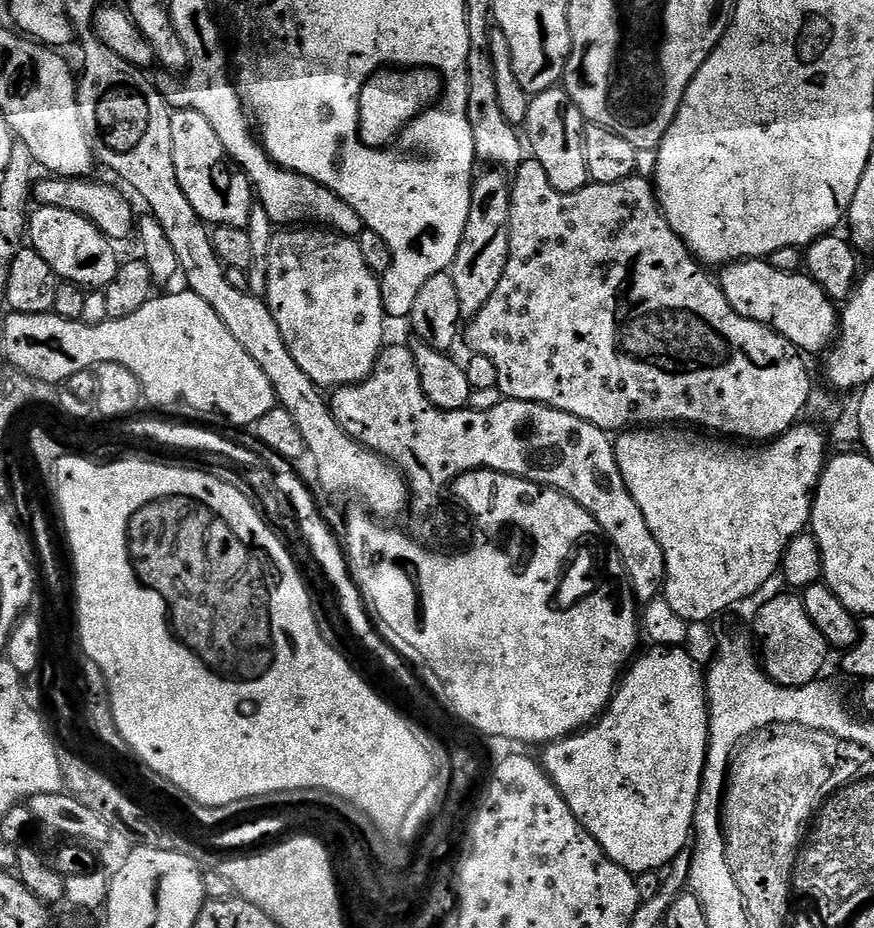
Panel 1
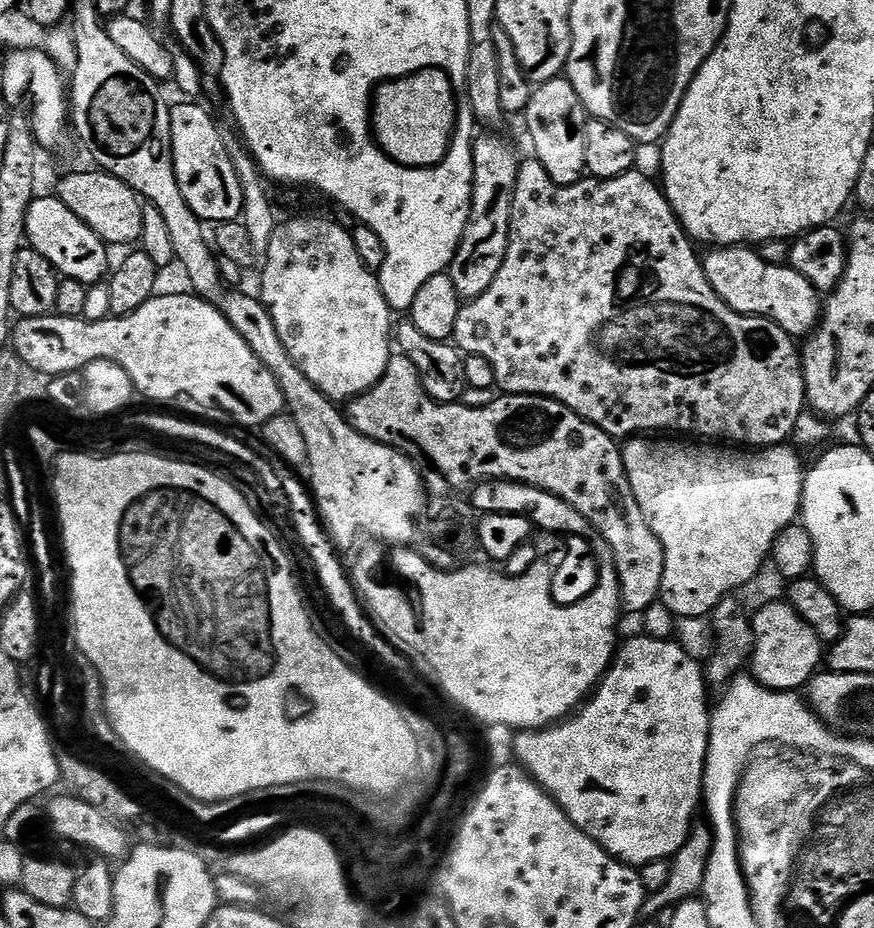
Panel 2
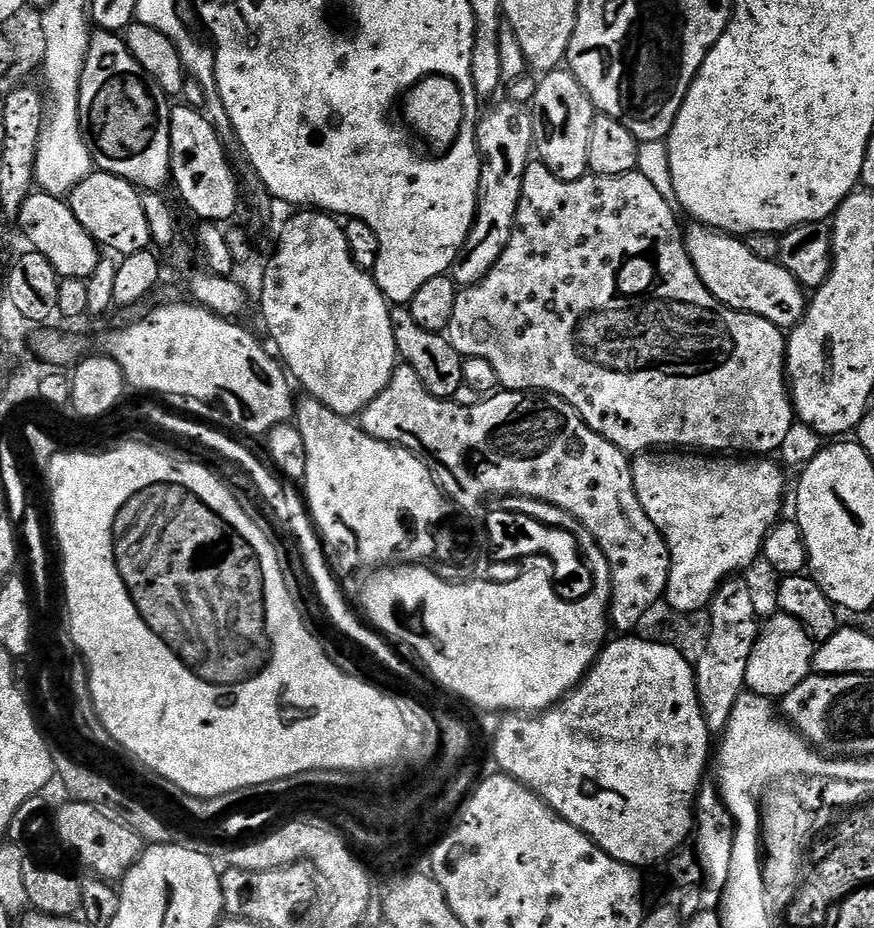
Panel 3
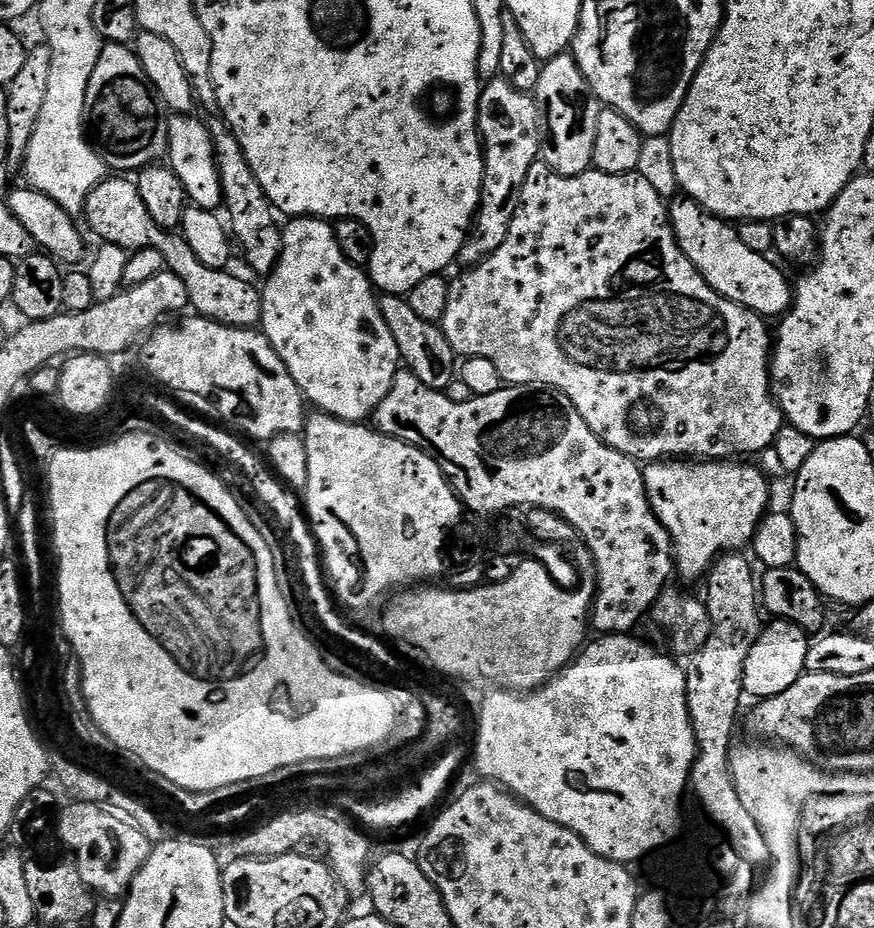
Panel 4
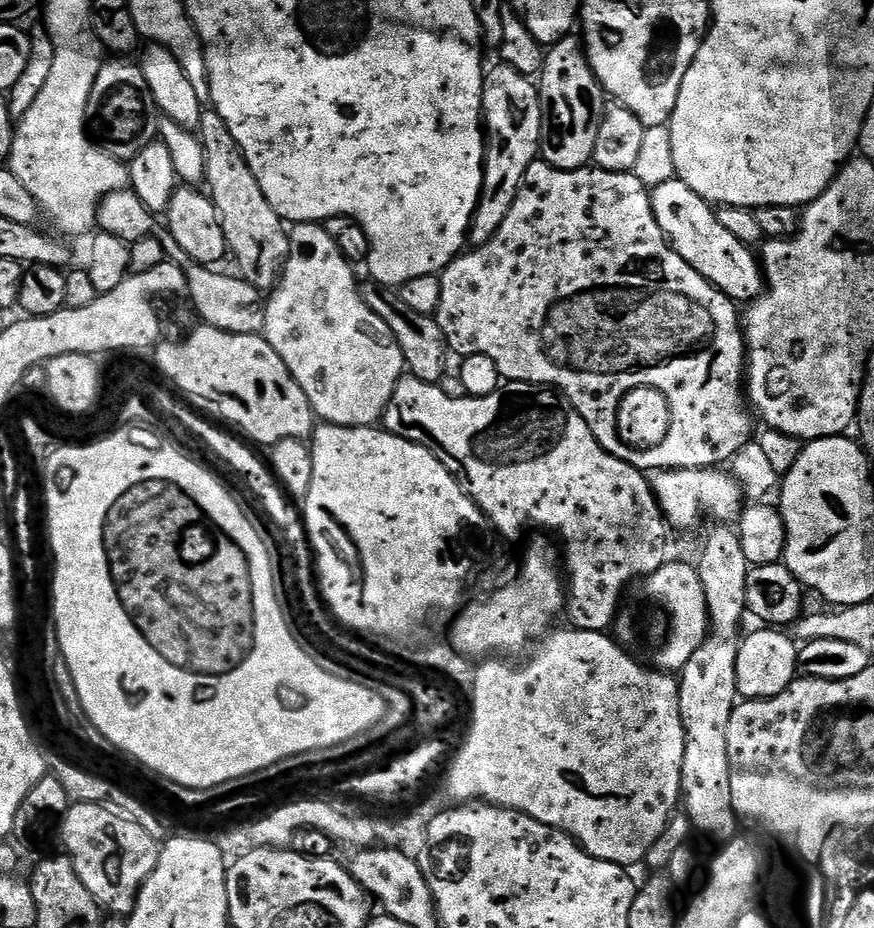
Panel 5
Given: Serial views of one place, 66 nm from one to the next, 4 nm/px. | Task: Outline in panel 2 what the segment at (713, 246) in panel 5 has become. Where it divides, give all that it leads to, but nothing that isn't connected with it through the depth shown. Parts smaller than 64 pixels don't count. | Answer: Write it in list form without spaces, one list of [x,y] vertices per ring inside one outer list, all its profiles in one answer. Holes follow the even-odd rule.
[[[716,246],[709,252],[712,253],[708,257],[705,255],[702,260],[704,273],[710,286],[716,291],[718,298],[726,302],[726,306],[733,308],[741,316],[764,316],[782,326],[782,330],[786,330],[793,338],[804,338],[816,331],[822,315],[822,296],[814,286],[810,286],[810,282],[806,282],[806,278],[802,278],[802,274],[785,265],[766,262],[760,257],[759,251],[748,246]]]

